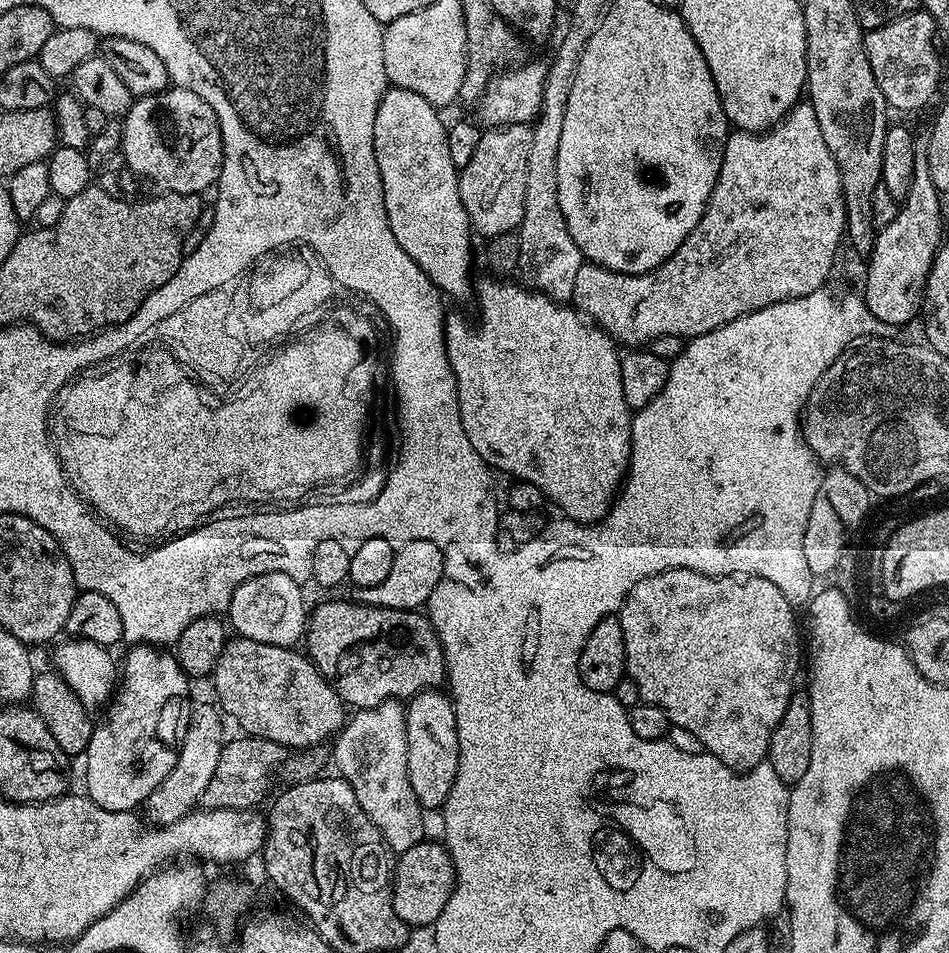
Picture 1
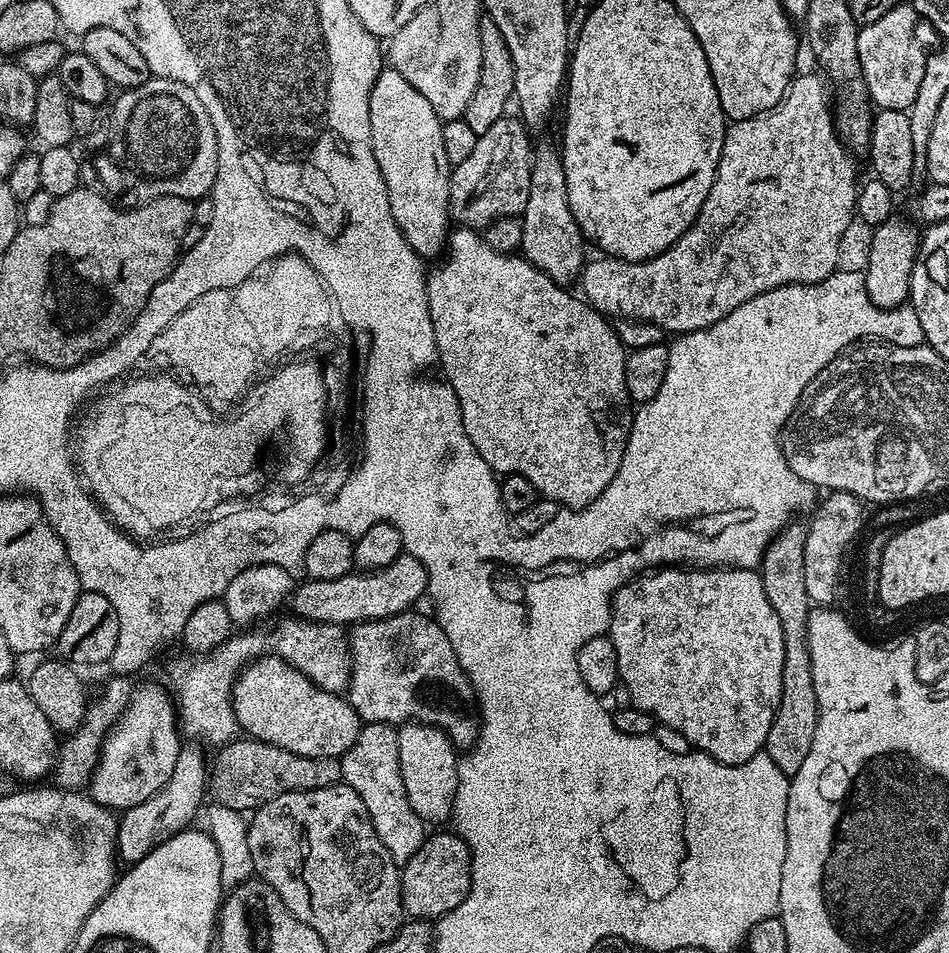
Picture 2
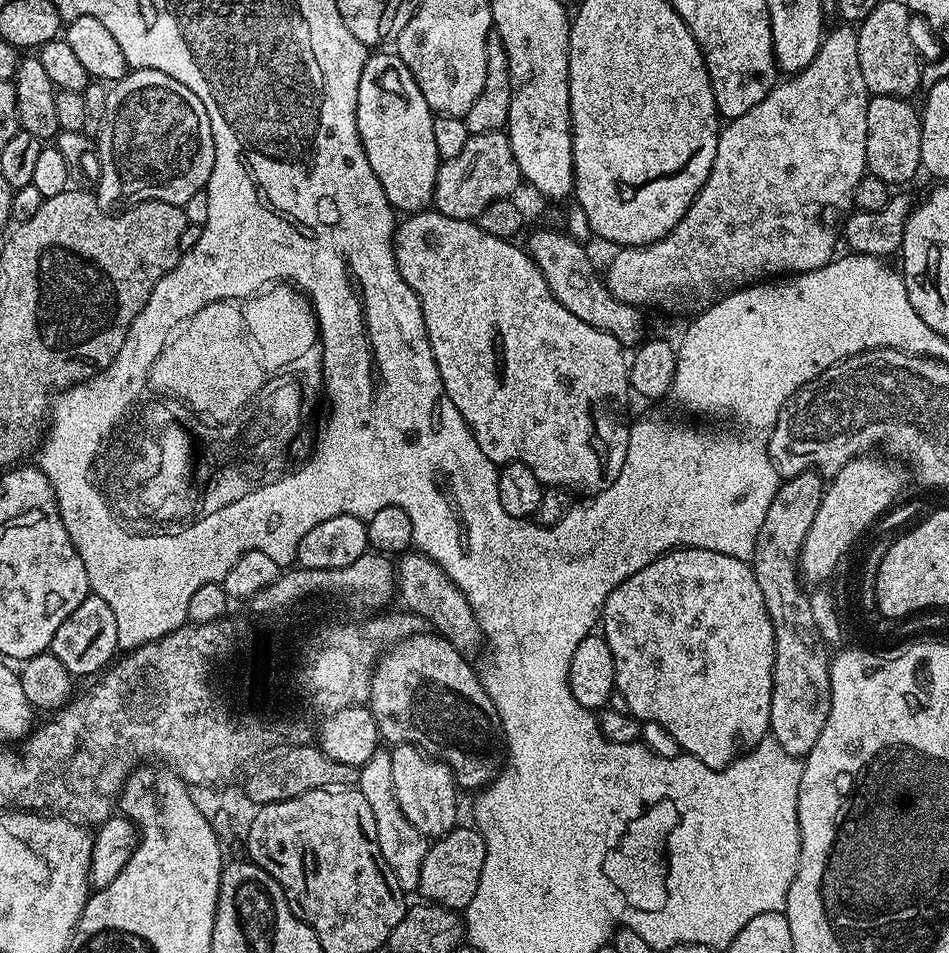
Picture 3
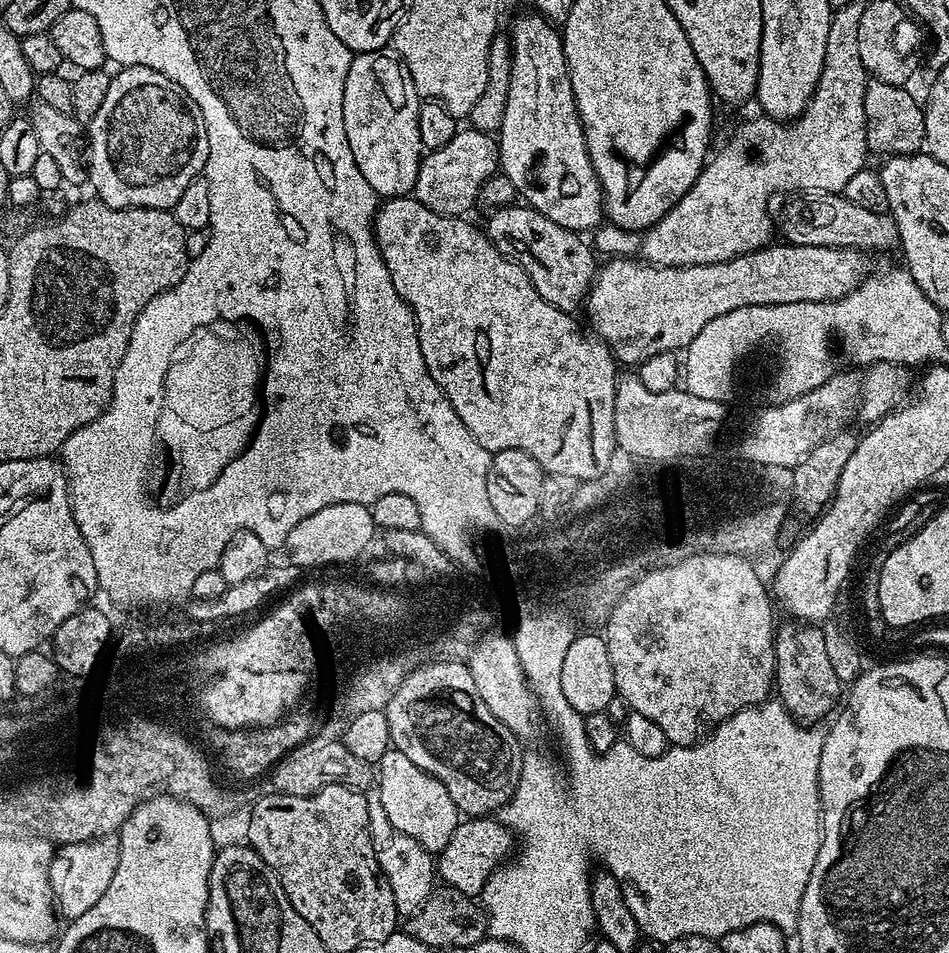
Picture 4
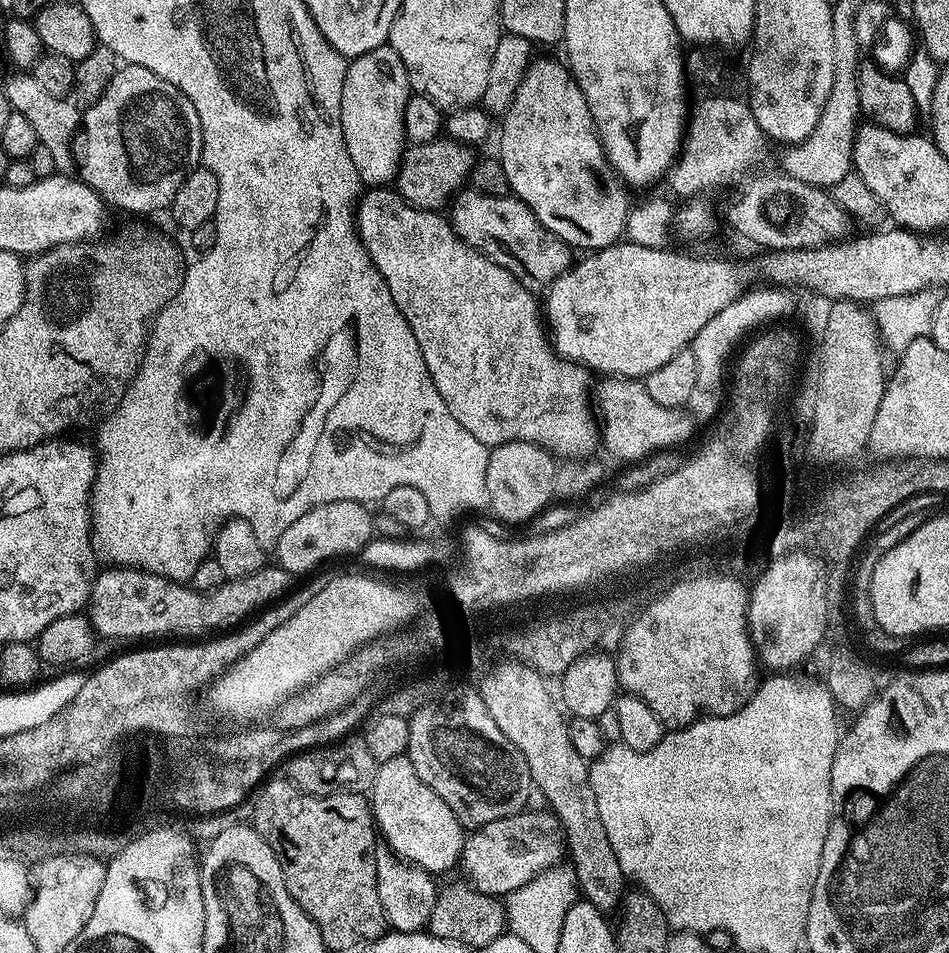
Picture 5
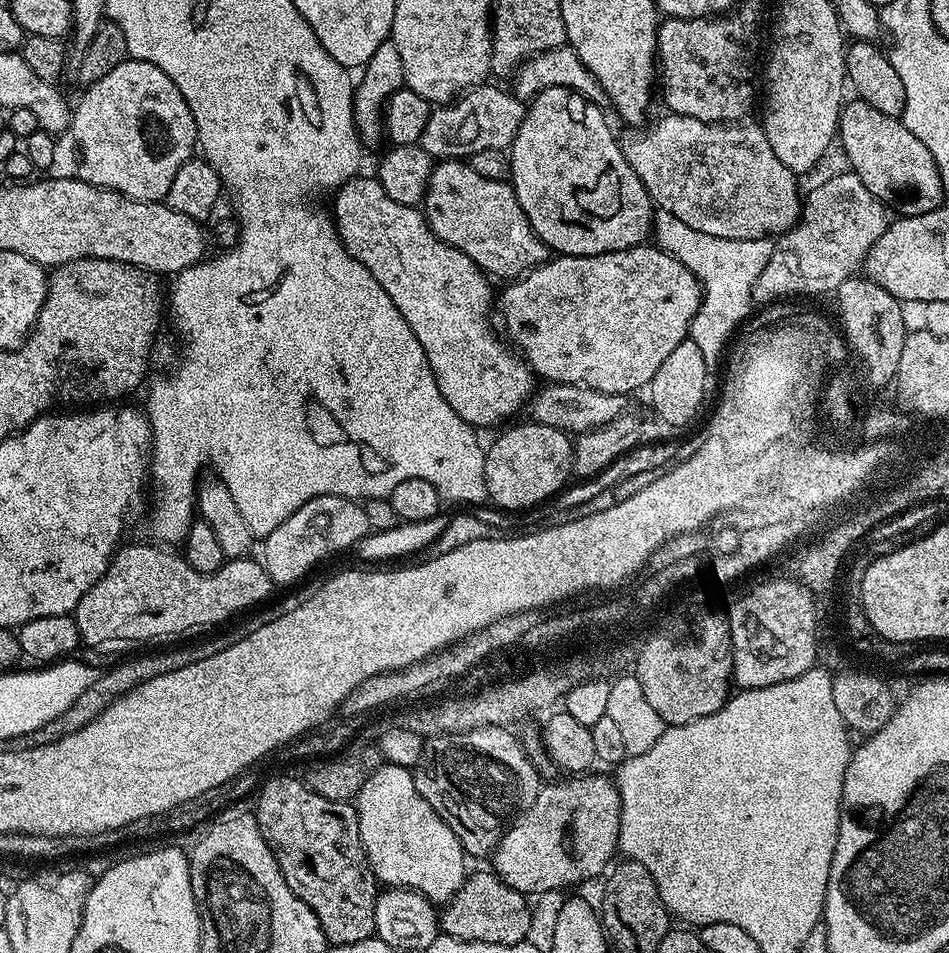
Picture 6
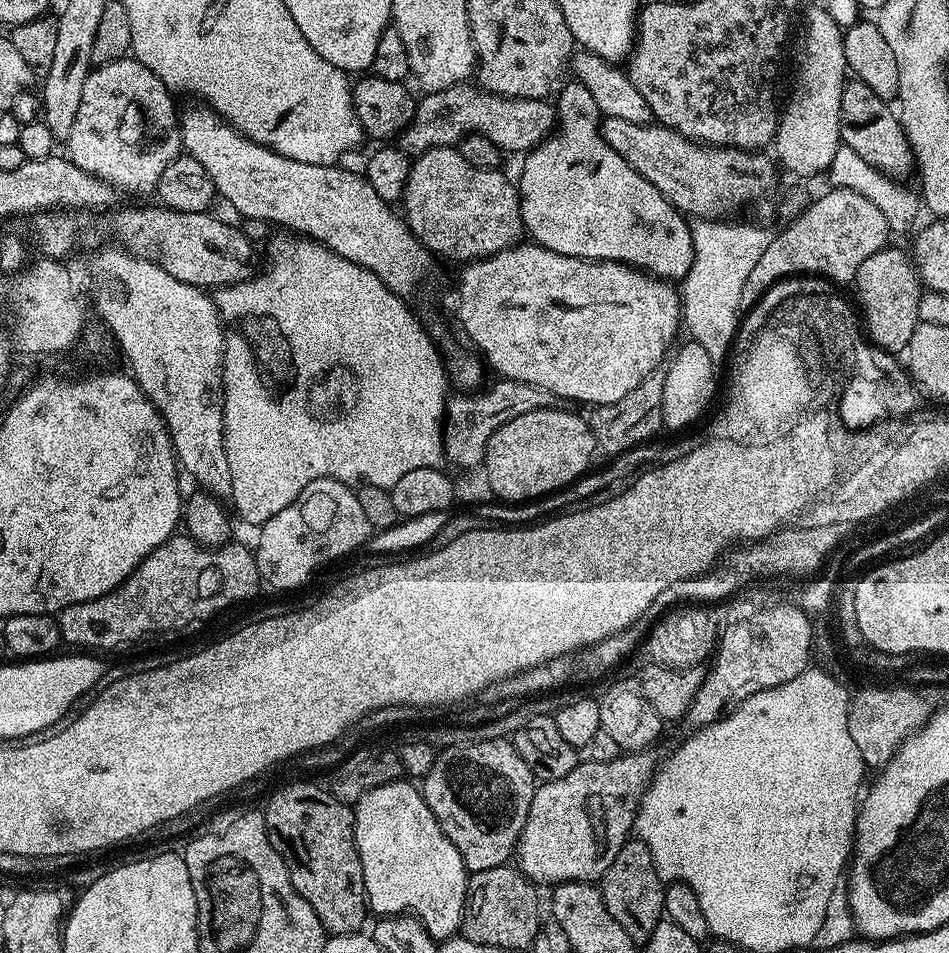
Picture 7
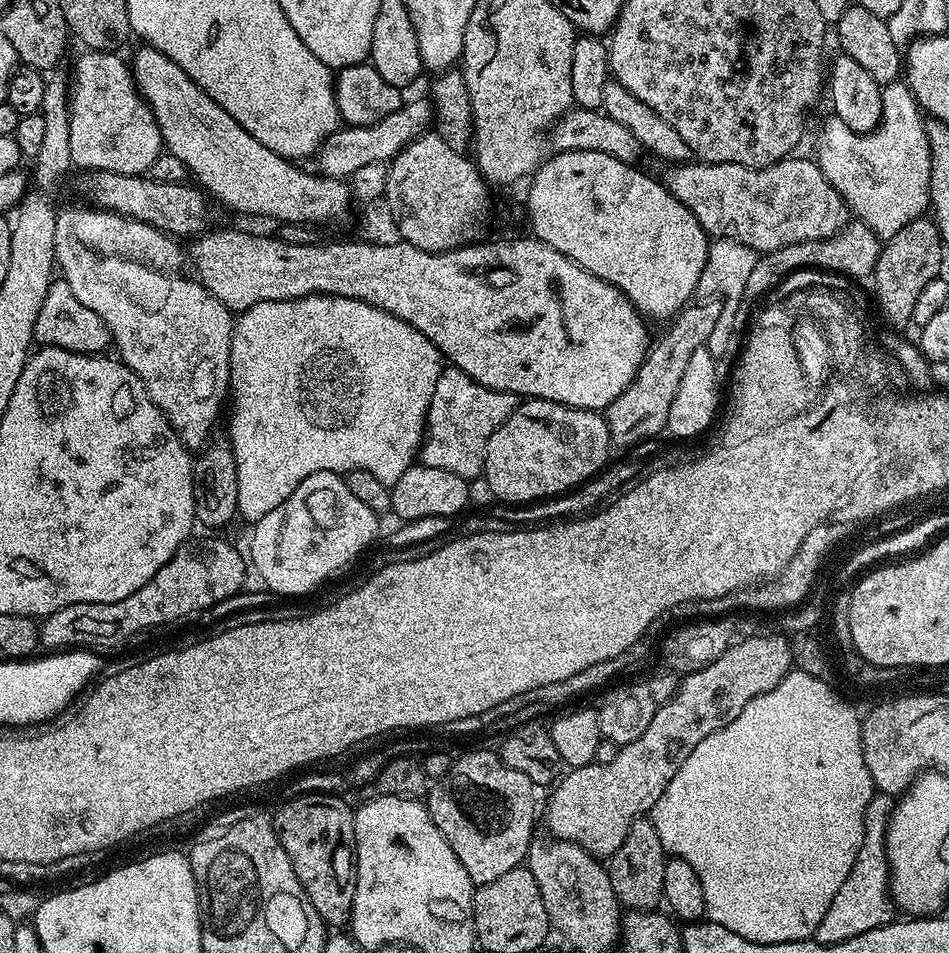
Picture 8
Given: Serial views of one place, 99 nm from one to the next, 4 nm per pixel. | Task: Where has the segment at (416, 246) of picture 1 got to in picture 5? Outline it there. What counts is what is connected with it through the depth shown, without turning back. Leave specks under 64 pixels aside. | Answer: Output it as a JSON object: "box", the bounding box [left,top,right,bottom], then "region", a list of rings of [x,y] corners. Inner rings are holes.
{"box":[340,46,410,186],"region":[[[390,46],[355,57],[344,69],[340,121],[346,150],[364,186],[388,186],[396,179],[406,151],[404,110],[410,95],[406,66]]]}

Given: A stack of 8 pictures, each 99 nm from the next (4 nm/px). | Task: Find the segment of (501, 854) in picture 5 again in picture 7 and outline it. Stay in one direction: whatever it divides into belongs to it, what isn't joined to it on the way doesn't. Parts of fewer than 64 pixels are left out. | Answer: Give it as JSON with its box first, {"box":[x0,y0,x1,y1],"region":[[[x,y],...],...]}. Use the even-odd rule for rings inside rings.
{"box":[516,751,656,886],"region":[[[655,751],[616,754],[613,760],[578,762],[570,774],[537,787],[526,826],[516,845],[518,867],[533,884],[555,886],[569,880],[596,882],[610,870],[618,850],[633,835],[636,811],[656,774]]]}

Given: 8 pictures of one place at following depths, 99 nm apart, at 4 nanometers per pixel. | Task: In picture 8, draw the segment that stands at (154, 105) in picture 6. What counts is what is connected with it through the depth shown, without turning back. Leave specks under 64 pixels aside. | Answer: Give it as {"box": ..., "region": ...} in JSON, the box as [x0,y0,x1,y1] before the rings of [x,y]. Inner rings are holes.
{"box":[70,50,164,176],"region":[[[91,50],[81,51],[81,56],[76,60],[76,77],[70,80],[70,154],[72,155],[73,165],[78,169],[95,170],[97,172],[113,172],[114,174],[130,174],[131,176],[143,176],[152,167],[152,163],[162,153],[164,139],[160,137],[160,127],[150,110],[150,106],[140,96],[140,91],[136,88],[136,83],[132,77],[132,69],[127,59],[123,60],[123,55],[114,52],[94,52]]]}

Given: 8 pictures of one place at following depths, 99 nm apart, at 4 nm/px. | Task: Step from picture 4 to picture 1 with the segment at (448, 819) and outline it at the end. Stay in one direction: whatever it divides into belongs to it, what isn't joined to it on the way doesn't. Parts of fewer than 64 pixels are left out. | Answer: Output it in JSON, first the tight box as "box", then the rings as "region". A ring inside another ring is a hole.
{"box":[406,690,460,809],"region":[[[425,690],[407,701],[406,711],[410,790],[414,790],[414,798],[418,798],[421,808],[443,809],[454,786],[454,778],[458,774],[460,743],[456,710],[452,707],[451,699],[443,691]]]}

